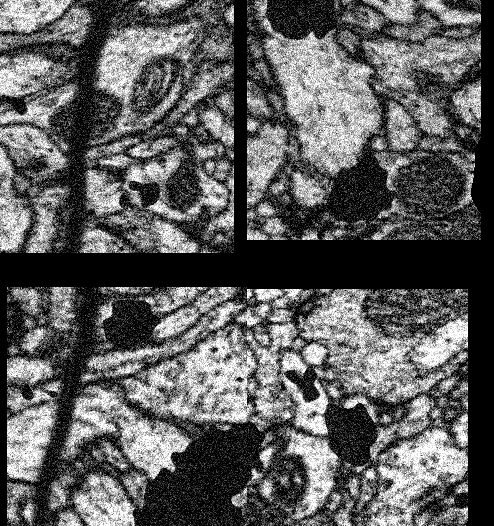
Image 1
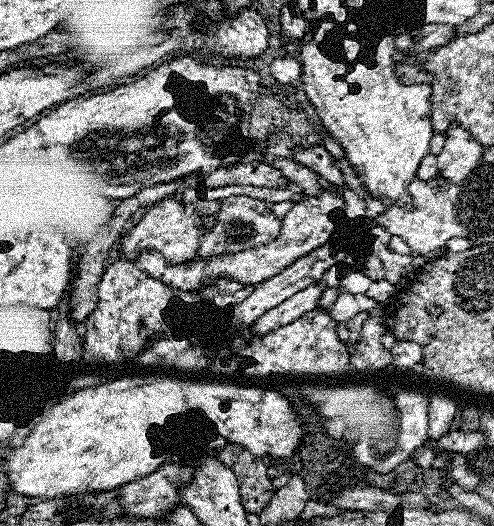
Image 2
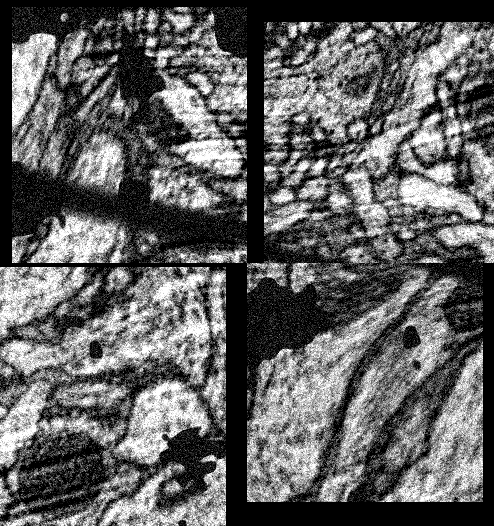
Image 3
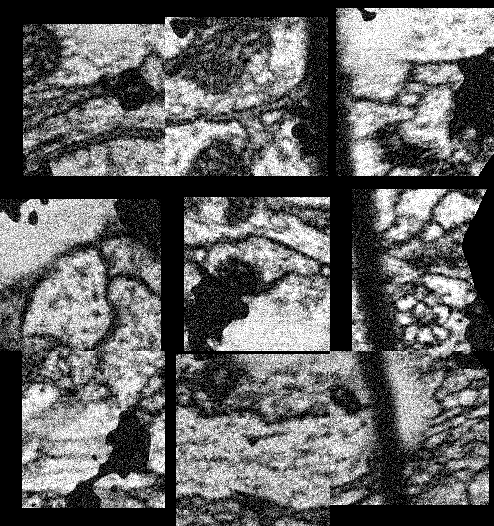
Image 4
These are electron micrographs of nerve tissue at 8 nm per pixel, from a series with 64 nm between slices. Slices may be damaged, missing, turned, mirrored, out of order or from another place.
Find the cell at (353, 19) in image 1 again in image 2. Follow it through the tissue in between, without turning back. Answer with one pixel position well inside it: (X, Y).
(430, 37)

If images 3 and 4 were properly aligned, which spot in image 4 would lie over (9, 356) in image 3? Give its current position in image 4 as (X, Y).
(104, 427)

